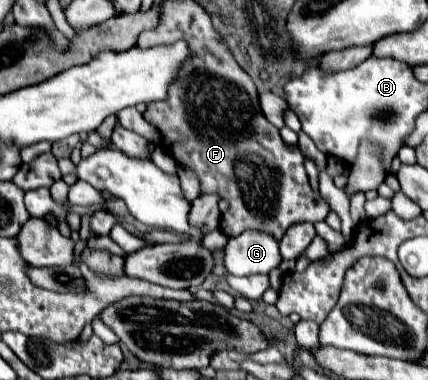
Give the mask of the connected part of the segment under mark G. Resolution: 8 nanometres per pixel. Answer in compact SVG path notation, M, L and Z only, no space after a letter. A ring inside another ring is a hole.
M245 230L243 234L229 238L223 254L225 268L233 276L269 274L283 262L279 240L263 230Z

